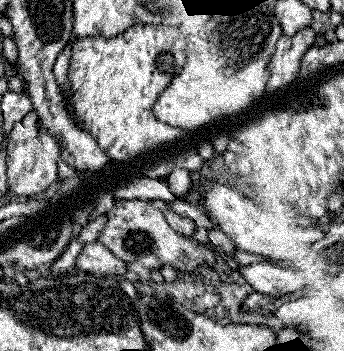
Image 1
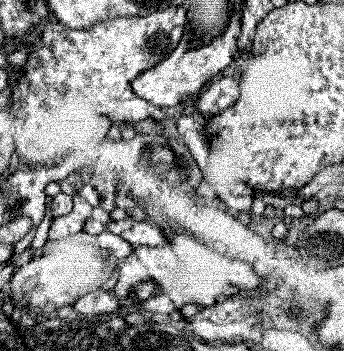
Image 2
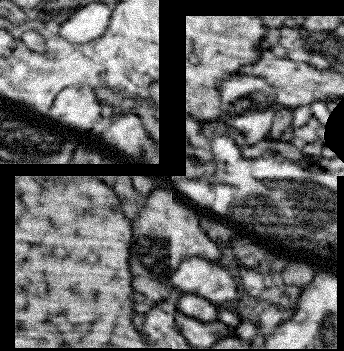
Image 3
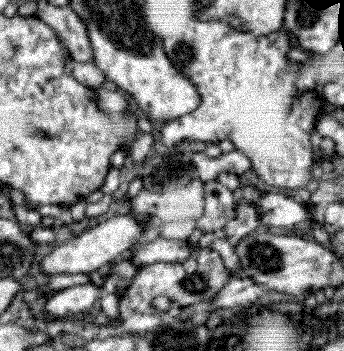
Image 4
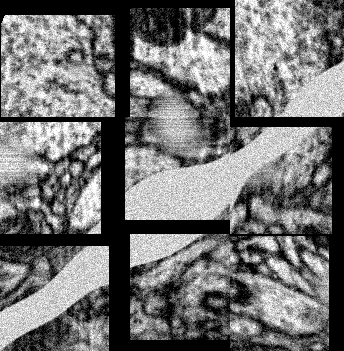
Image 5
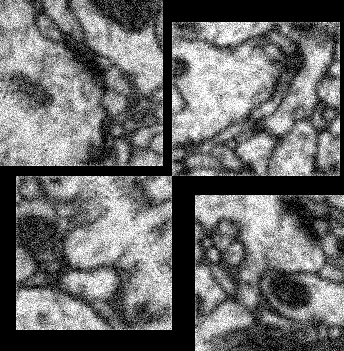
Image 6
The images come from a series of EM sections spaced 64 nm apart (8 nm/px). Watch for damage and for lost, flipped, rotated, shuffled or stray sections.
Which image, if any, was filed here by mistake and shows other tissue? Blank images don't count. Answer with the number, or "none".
3

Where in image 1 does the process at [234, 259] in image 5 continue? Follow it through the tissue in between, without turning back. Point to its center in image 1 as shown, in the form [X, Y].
[144, 188]

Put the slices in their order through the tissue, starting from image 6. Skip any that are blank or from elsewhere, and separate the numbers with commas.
6, 1, 4, 2, 5

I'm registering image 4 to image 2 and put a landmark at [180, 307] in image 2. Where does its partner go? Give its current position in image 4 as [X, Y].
[168, 299]

